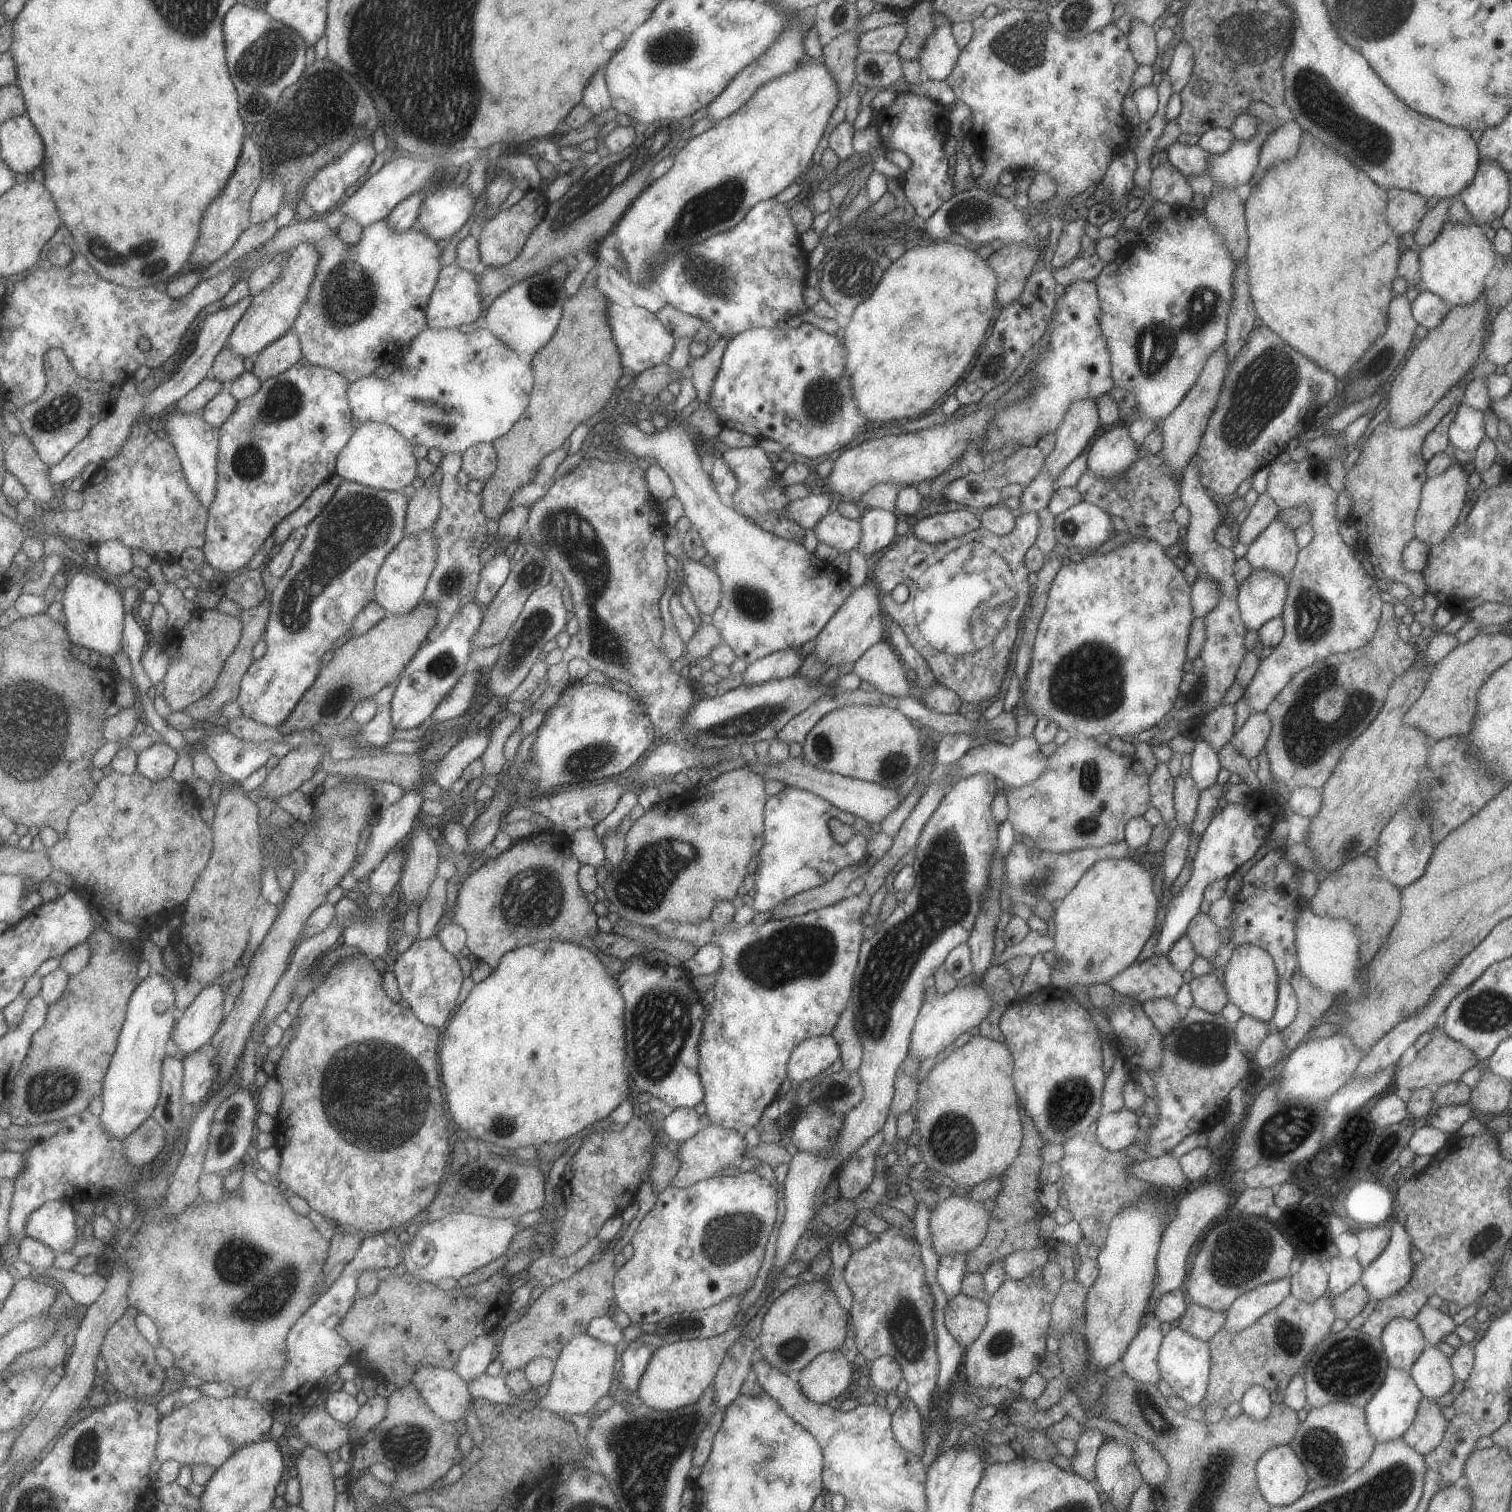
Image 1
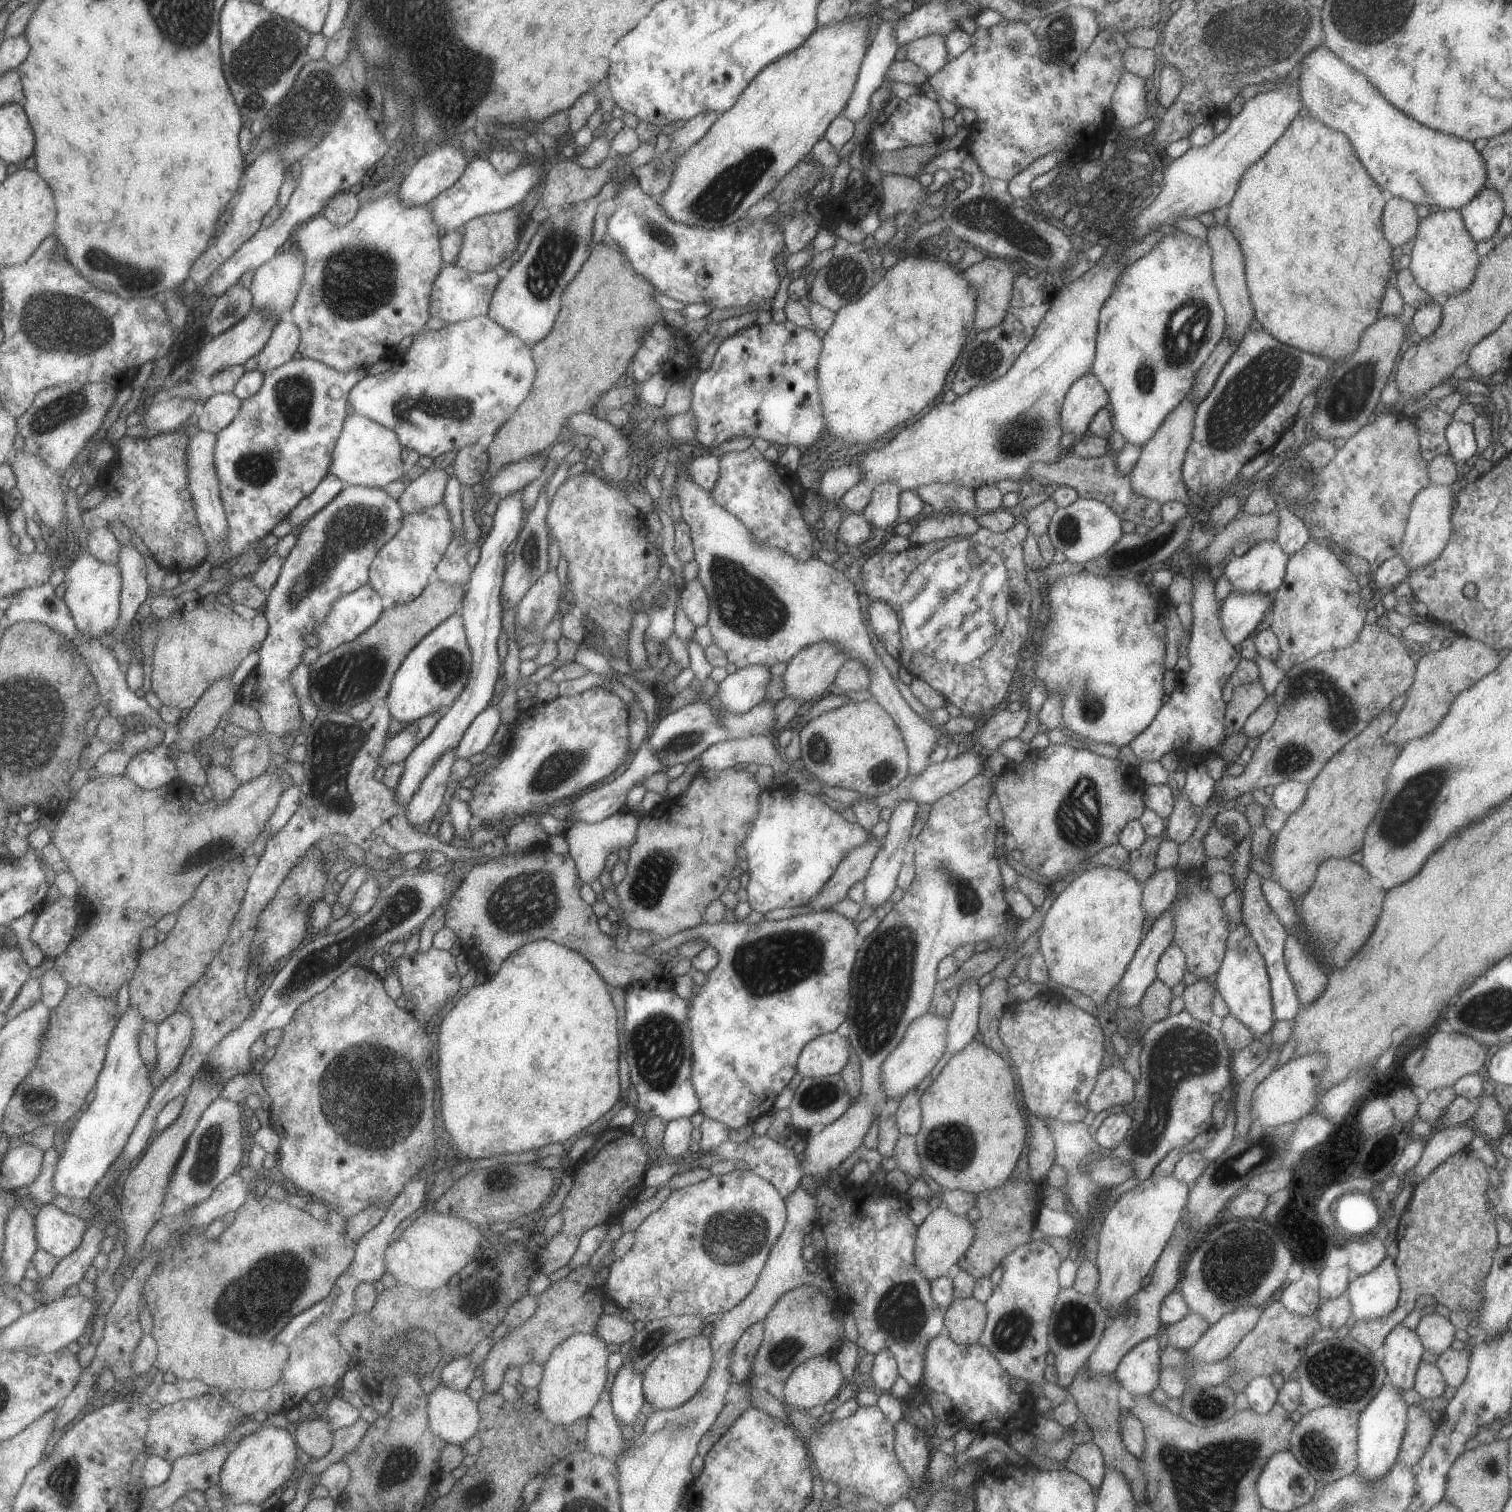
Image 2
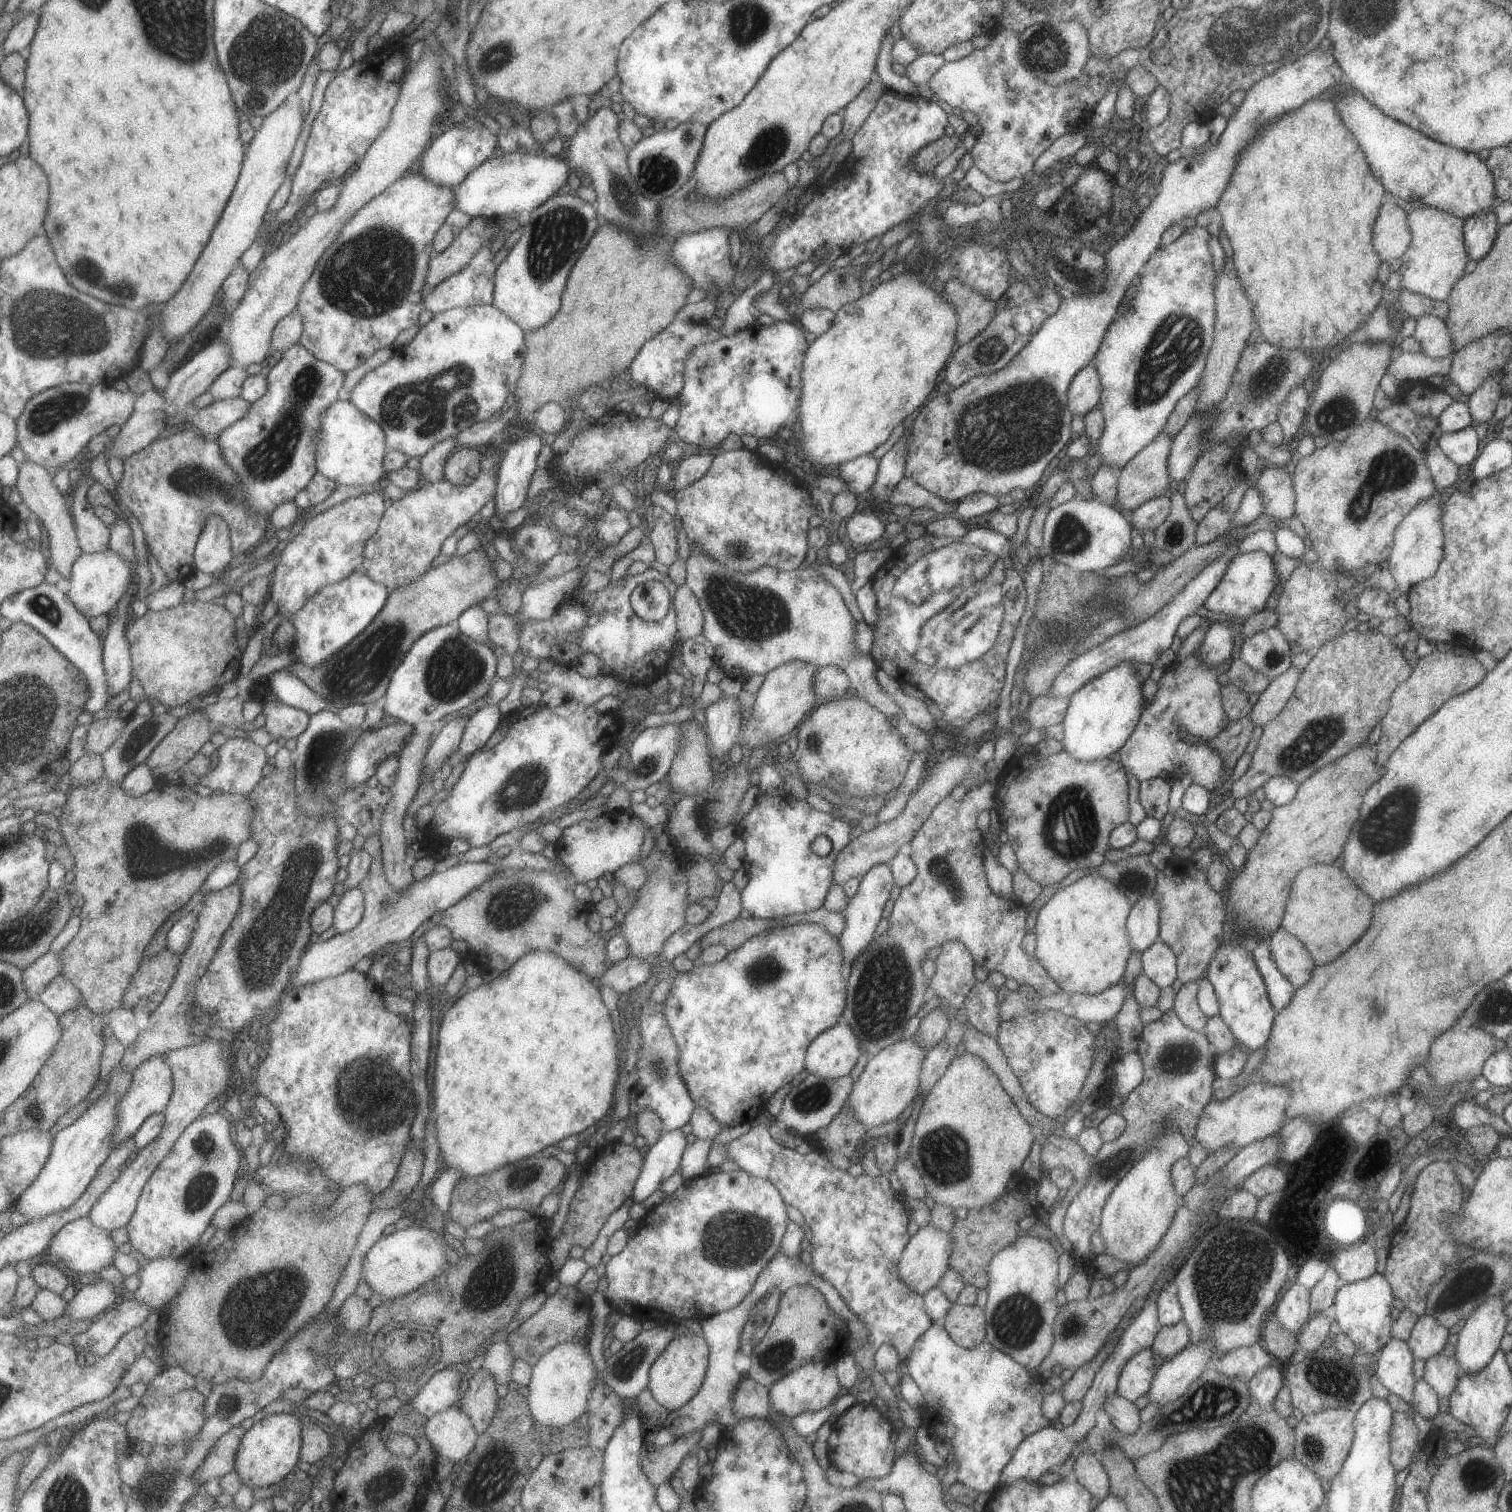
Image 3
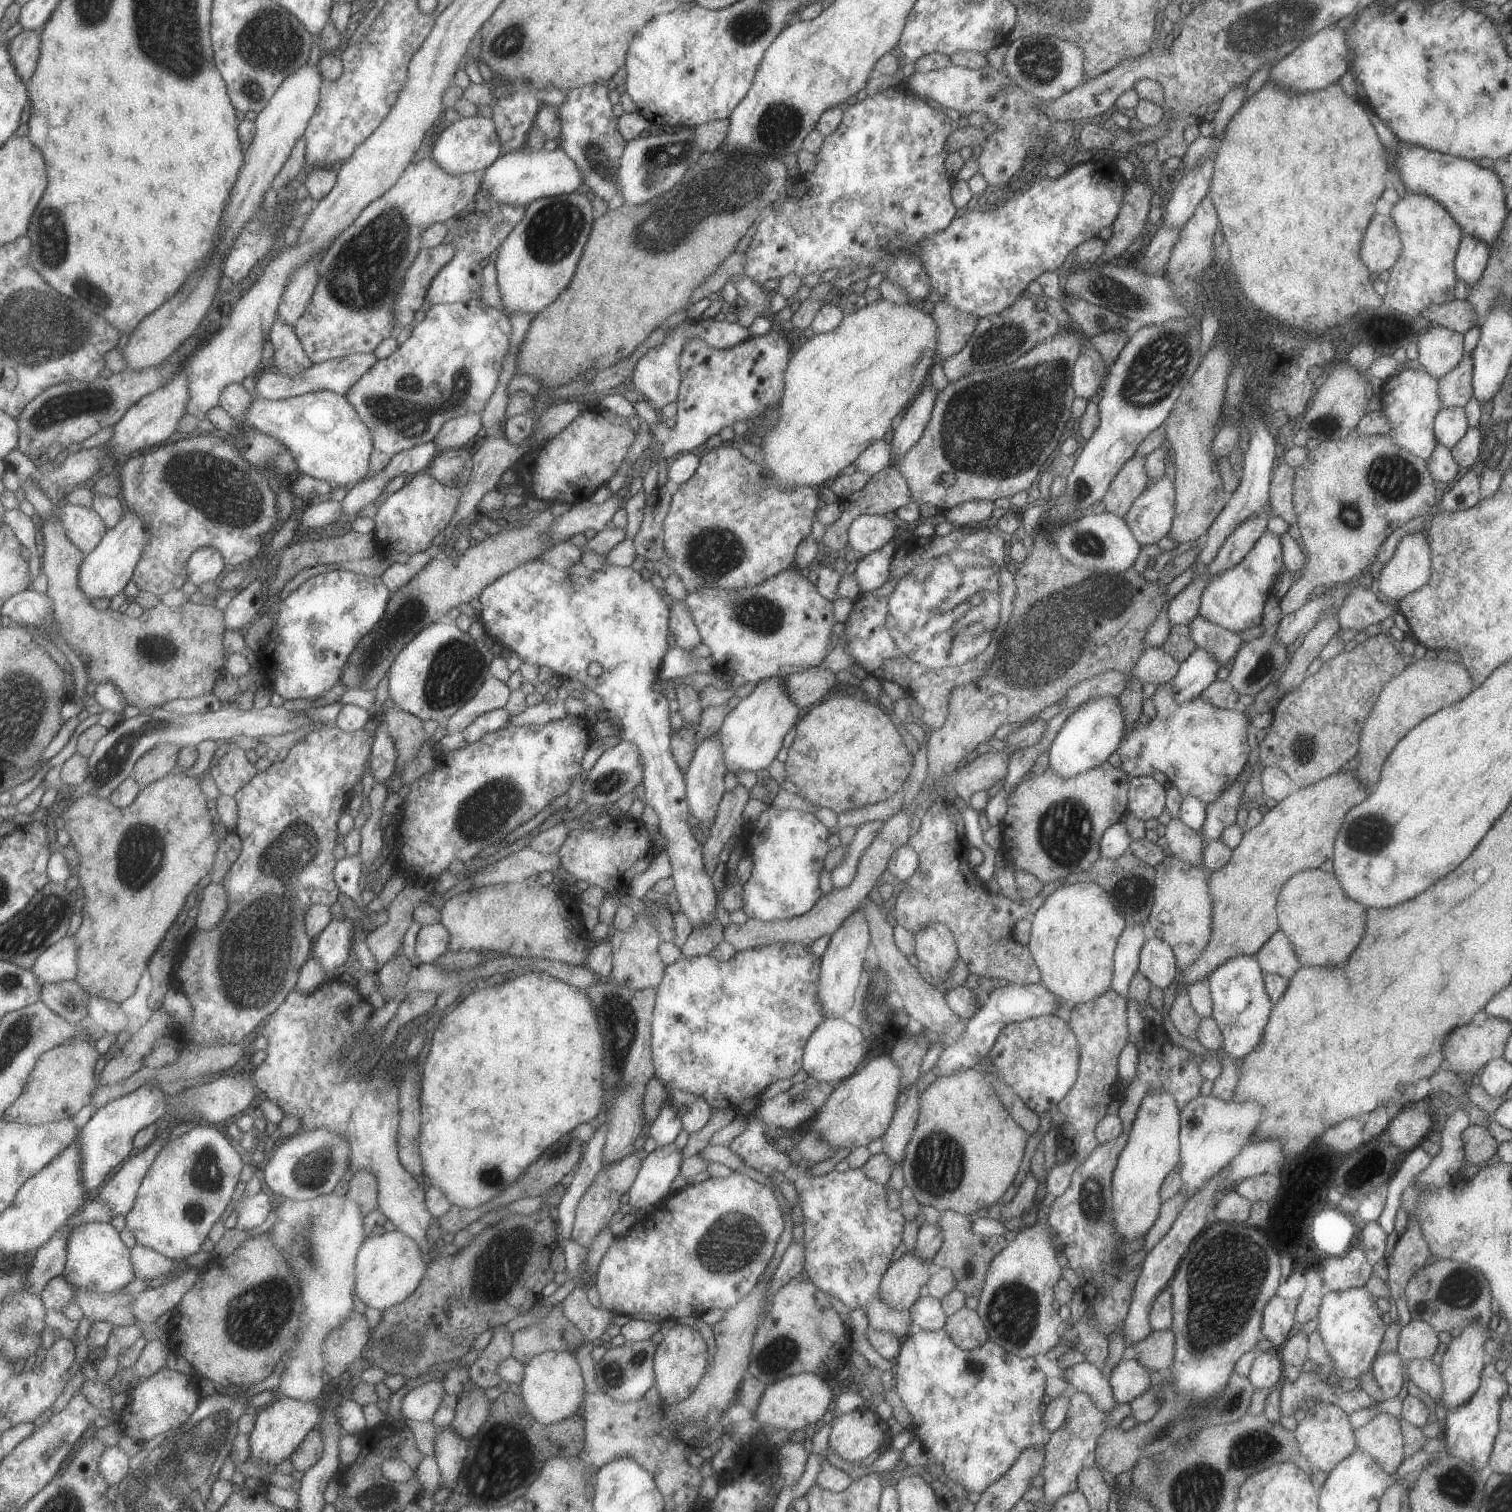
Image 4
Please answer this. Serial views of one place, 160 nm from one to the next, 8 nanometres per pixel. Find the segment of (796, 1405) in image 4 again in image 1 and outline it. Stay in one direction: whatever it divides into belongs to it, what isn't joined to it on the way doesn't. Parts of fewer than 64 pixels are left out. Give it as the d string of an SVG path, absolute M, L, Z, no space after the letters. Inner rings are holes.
M841 1350L826 1351L815 1356L814 1360L811 1360L796 1377L807 1399L815 1403L827 1403L838 1398L848 1388L853 1388L858 1372L859 1369L844 1356Z

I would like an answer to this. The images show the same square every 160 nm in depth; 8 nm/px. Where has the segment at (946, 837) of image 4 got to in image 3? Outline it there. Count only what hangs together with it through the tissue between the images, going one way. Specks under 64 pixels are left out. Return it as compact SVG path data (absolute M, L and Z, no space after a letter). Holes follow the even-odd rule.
M984 780L979 785L974 785L967 789L965 796L956 801L952 795L946 796L944 800L941 800L930 813L930 816L924 821L924 824L918 829L918 832L914 835L911 842L911 849L913 850L910 857L917 864L917 875L912 879L910 884L901 888L900 895L897 901L894 903L892 914L889 918L889 927L881 934L876 934L873 938L873 942L858 955L851 966L849 973L847 974L847 1005L844 1009L842 1021L850 1025L850 1028L854 1031L857 1036L860 1048L862 1052L866 1051L869 1058L876 1056L881 1050L884 1050L887 1046L893 1045L902 1039L902 1034L908 1026L908 1020L910 1018L921 1016L925 1010L930 1006L929 997L931 995L931 989L929 986L929 979L925 977L923 971L923 962L925 961L926 950L931 947L941 946L943 940L960 941L967 946L967 949L972 953L975 964L978 966L985 966L989 971L1001 972L1007 978L1014 978L1021 985L1029 984L1034 987L1040 995L1048 996L1053 994L1061 993L1063 990L1058 986L1058 983L1051 978L1048 971L1039 963L1036 957L1031 957L1026 954L1023 947L1024 937L1027 935L1026 931L1026 917L1027 917L1027 906L1021 902L1007 901L1000 898L997 894L992 892L990 885L987 881L985 874L984 851L986 850L986 840L982 837L982 832L978 828L976 820L978 820L978 814L984 810L984 808L990 808L995 806L997 798L997 783L991 783L989 780Z

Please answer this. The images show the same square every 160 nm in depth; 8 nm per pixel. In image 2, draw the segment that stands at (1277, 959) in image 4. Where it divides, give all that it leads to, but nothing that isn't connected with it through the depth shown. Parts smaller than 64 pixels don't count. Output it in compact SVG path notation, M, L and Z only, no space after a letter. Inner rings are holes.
M1294 935L1286 937L1285 961L1301 1006L1311 1005L1326 990L1326 970L1308 960L1303 946Z

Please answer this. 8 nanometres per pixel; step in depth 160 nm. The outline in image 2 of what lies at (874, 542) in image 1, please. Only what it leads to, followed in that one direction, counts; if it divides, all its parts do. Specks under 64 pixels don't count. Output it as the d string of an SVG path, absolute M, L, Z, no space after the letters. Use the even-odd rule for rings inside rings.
M885 480L882 485L876 485L873 488L870 502L863 510L863 517L872 528L885 529L888 526L895 526L896 519L899 517L899 496L903 490L893 481Z

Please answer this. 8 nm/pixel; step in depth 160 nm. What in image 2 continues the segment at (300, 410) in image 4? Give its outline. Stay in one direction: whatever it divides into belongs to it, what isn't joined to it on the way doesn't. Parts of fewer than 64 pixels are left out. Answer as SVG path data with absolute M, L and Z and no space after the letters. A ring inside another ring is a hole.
M217 393L203 402L200 410L200 424L197 429L219 434L238 418L243 400L234 393ZM356 414L349 416L339 445L334 451L331 472L351 485L364 485L376 491L383 490L392 482L403 481L409 475L405 461L405 446L399 434L373 418Z

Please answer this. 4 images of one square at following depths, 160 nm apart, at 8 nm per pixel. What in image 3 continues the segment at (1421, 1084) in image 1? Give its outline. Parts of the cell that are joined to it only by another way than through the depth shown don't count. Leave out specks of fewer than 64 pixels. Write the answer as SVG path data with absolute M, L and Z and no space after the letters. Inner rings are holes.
M1458 1022L1447 1028L1438 1038L1433 1040L1429 1057L1424 1066L1429 1072L1432 1084L1453 1088L1455 1081L1474 1081L1483 1074L1486 1059L1505 1047L1505 1041L1497 1039L1478 1027L1463 1027Z

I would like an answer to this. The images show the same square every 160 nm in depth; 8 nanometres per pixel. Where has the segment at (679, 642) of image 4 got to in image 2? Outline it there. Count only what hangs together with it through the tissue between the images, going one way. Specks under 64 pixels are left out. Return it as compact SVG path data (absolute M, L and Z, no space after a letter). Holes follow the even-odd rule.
M696 577L685 584L680 602L688 619L696 627L707 623L711 606L702 581Z

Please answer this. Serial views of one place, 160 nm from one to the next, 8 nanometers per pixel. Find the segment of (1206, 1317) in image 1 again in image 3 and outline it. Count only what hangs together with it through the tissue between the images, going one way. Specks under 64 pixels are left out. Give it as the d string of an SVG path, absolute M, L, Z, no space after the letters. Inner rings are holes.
M1182 1319L1176 1324L1161 1327L1156 1333L1152 1350L1164 1360L1168 1360L1182 1352L1190 1344L1191 1332L1186 1321Z

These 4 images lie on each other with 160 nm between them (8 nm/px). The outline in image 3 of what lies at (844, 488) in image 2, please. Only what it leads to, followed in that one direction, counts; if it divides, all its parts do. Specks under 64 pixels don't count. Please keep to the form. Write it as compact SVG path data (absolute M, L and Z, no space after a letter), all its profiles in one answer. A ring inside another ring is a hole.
M860 455L838 466L837 474L847 484L847 488L861 497L866 497L877 477L879 459L870 455Z

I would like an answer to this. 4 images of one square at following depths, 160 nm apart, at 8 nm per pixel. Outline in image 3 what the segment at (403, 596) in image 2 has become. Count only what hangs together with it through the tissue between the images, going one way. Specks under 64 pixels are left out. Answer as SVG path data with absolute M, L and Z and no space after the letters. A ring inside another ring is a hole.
M503 460L497 467L484 467L473 485L463 487L444 480L416 488L396 501L386 513L378 534L366 544L367 561L363 571L376 582L385 584L392 593L428 575L435 567L436 558L442 554L444 542L460 526L478 524L480 510L492 500L496 502L502 465Z

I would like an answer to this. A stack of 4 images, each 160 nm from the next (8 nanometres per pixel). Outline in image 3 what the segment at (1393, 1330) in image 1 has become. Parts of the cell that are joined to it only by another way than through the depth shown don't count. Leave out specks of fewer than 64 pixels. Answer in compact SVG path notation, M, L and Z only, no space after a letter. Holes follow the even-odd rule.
M1391 1338L1385 1344L1374 1370L1375 1378L1390 1393L1409 1404L1413 1402L1416 1381L1412 1369L1414 1357L1407 1340Z

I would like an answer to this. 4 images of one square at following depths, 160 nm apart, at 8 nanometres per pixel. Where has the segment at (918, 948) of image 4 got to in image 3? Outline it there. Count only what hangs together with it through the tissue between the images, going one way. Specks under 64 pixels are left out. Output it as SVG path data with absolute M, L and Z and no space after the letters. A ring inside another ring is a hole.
M943 940L937 969L929 978L931 993L941 997L952 1009L964 1006L964 1001L978 980L974 975L974 959L960 941Z

